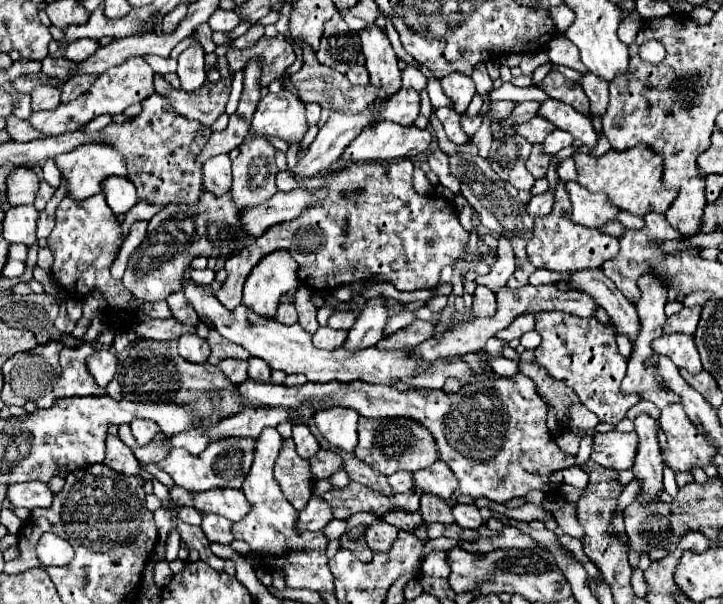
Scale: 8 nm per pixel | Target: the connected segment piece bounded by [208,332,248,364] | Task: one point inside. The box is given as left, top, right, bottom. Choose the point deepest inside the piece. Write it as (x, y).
(221, 348)

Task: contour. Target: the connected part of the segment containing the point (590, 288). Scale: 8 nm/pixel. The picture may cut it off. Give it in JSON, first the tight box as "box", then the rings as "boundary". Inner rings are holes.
{"box":[566,270,640,346],"boundary":[[[578,270],[572,274],[572,280],[566,282],[572,288],[580,288],[582,292],[590,294],[612,318],[618,334],[628,336],[628,340],[634,346],[634,340],[640,332],[640,322],[636,308],[630,300],[626,300],[624,294],[604,276],[600,270]]]}

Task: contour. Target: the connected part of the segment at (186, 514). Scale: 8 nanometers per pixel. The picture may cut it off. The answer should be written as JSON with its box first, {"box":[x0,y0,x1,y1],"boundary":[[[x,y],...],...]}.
{"box":[178,508,202,526],"boundary":[[[180,508],[178,518],[180,518],[182,522],[186,522],[186,524],[194,524],[194,526],[198,526],[198,524],[202,522],[202,514],[198,514],[196,508]]]}

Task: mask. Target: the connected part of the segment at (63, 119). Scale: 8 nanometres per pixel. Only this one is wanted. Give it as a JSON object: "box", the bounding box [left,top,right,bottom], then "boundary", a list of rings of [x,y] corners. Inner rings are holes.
{"box":[30,58,154,136],"boundary":[[[129,58],[116,66],[116,68],[110,68],[106,70],[104,74],[98,76],[98,80],[92,84],[92,88],[82,94],[80,98],[68,102],[68,104],[60,104],[56,110],[48,110],[48,112],[34,112],[30,116],[30,124],[34,130],[42,132],[42,134],[52,134],[52,136],[58,136],[58,134],[64,134],[64,132],[74,132],[78,128],[82,128],[84,124],[88,124],[92,118],[100,116],[100,114],[122,114],[124,108],[132,106],[132,104],[138,104],[142,102],[144,98],[152,96],[154,92],[154,71],[150,65],[143,59]]]}

